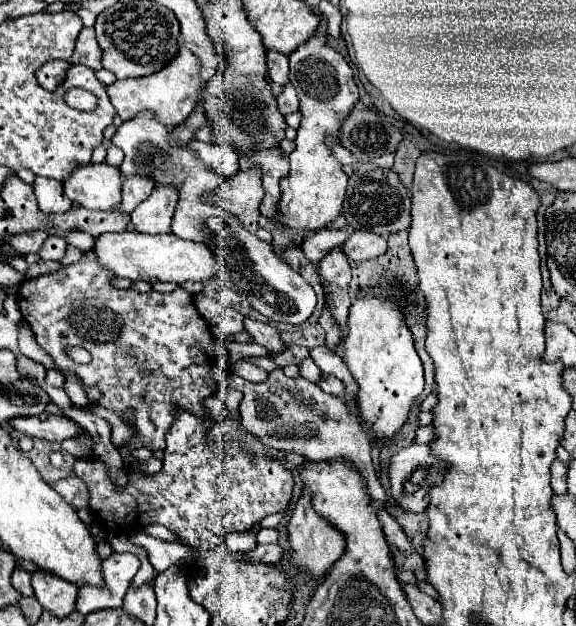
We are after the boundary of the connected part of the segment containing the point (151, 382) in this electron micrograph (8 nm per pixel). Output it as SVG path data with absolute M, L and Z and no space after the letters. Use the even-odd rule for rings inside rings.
M85 252L83 258L73 266L65 266L59 272L23 282L17 294L17 302L25 322L35 334L37 344L53 358L57 370L77 374L85 388L99 388L101 398L89 402L91 406L111 410L121 420L125 420L125 414L131 416L131 420L125 422L131 426L133 436L123 444L129 452L135 448L147 448L151 452L165 448L165 430L171 424L169 412L173 406L181 406L215 424L219 418L209 408L205 408L205 400L221 390L221 380L223 388L227 388L227 380L231 376L231 358L225 346L221 346L221 342L213 336L203 316L197 312L193 296L181 288L169 294L159 294L153 290L147 294L137 294L133 290L115 290L109 286L109 280L111 276L107 276L107 272L95 264L95 256L91 256L91 252ZM67 346L83 346L89 350L91 362L87 366L71 362L65 356Z

